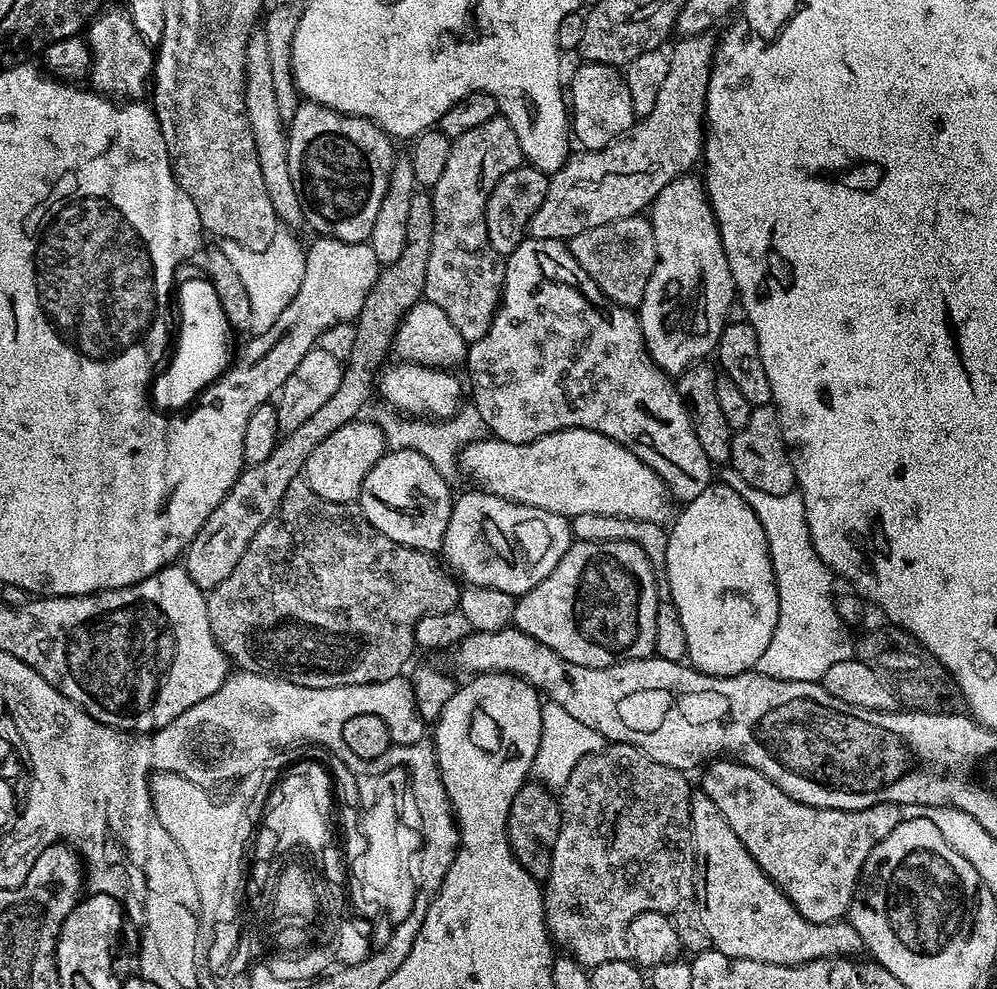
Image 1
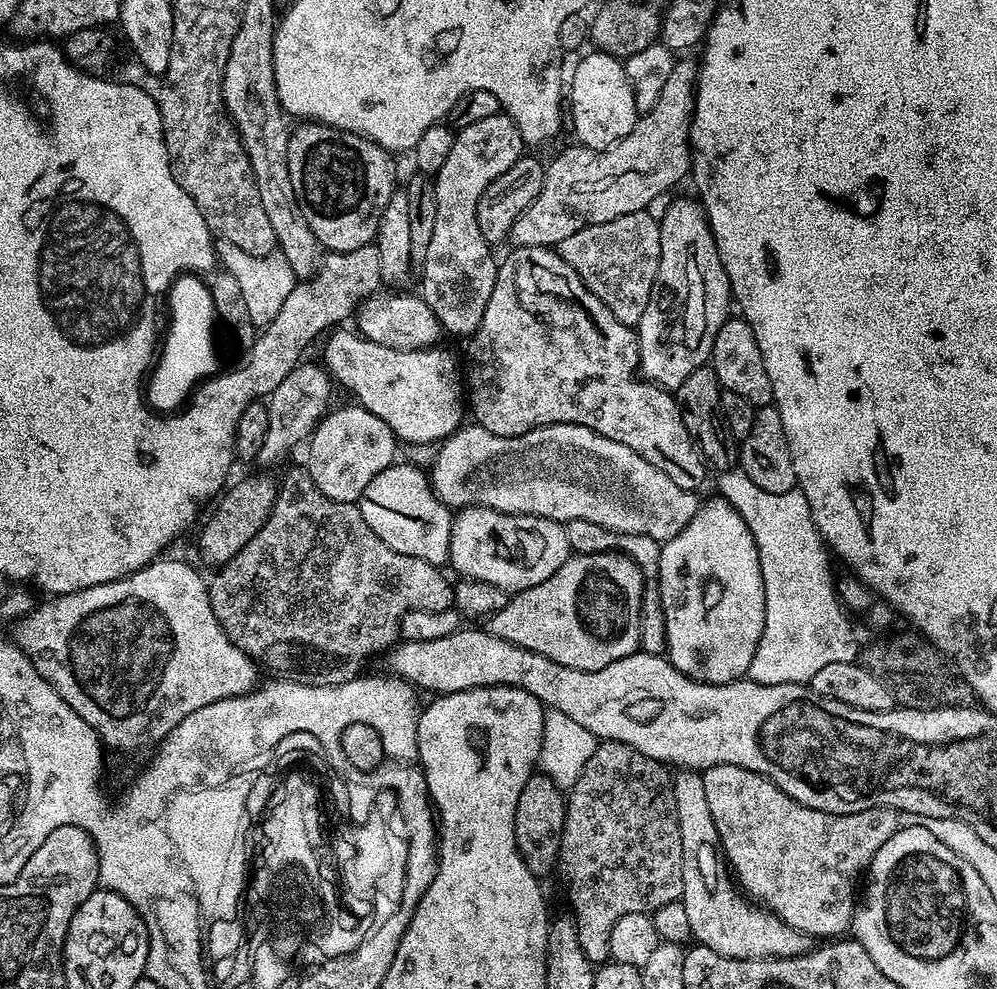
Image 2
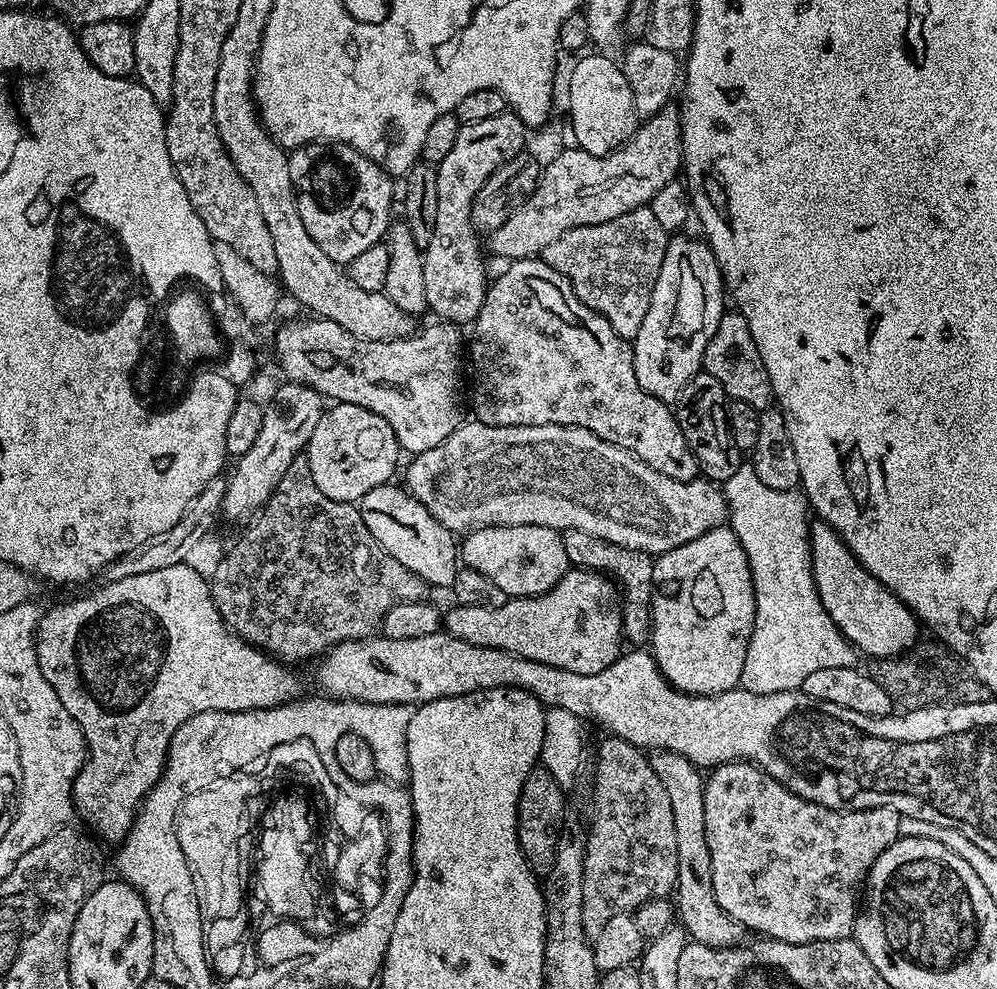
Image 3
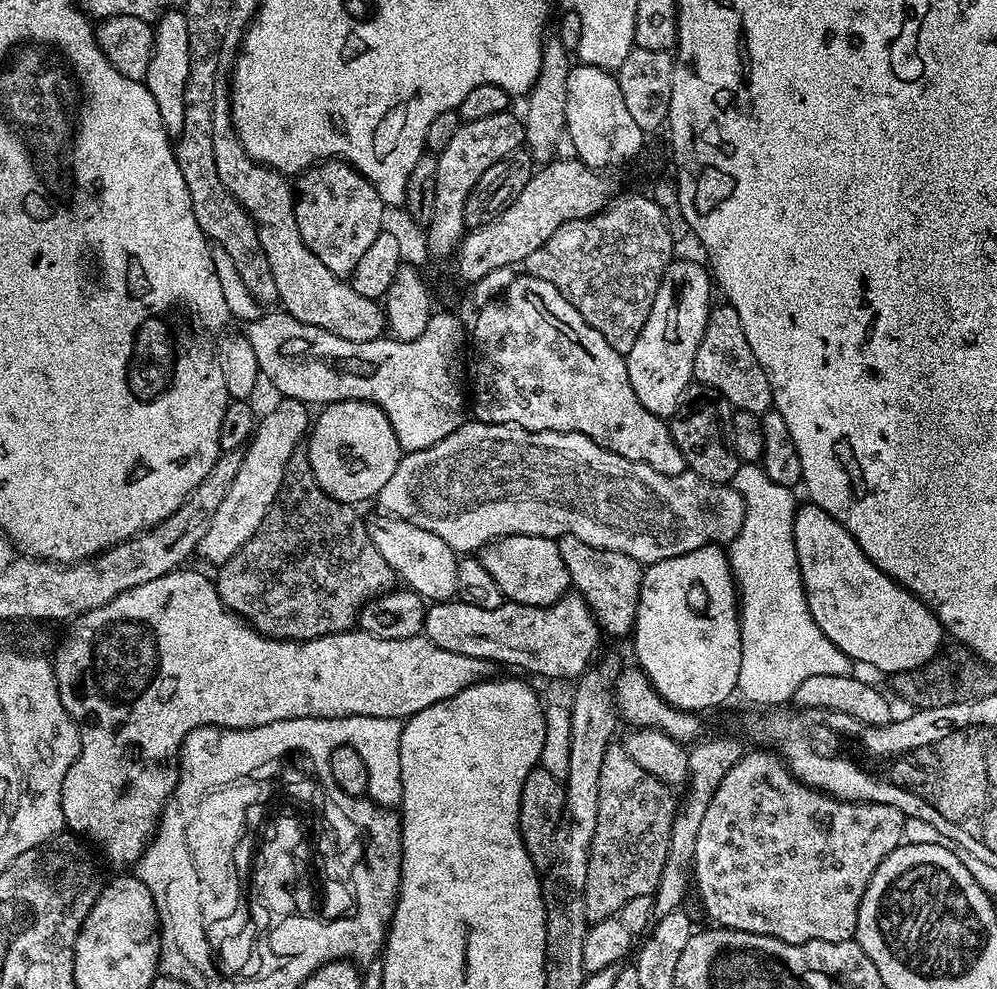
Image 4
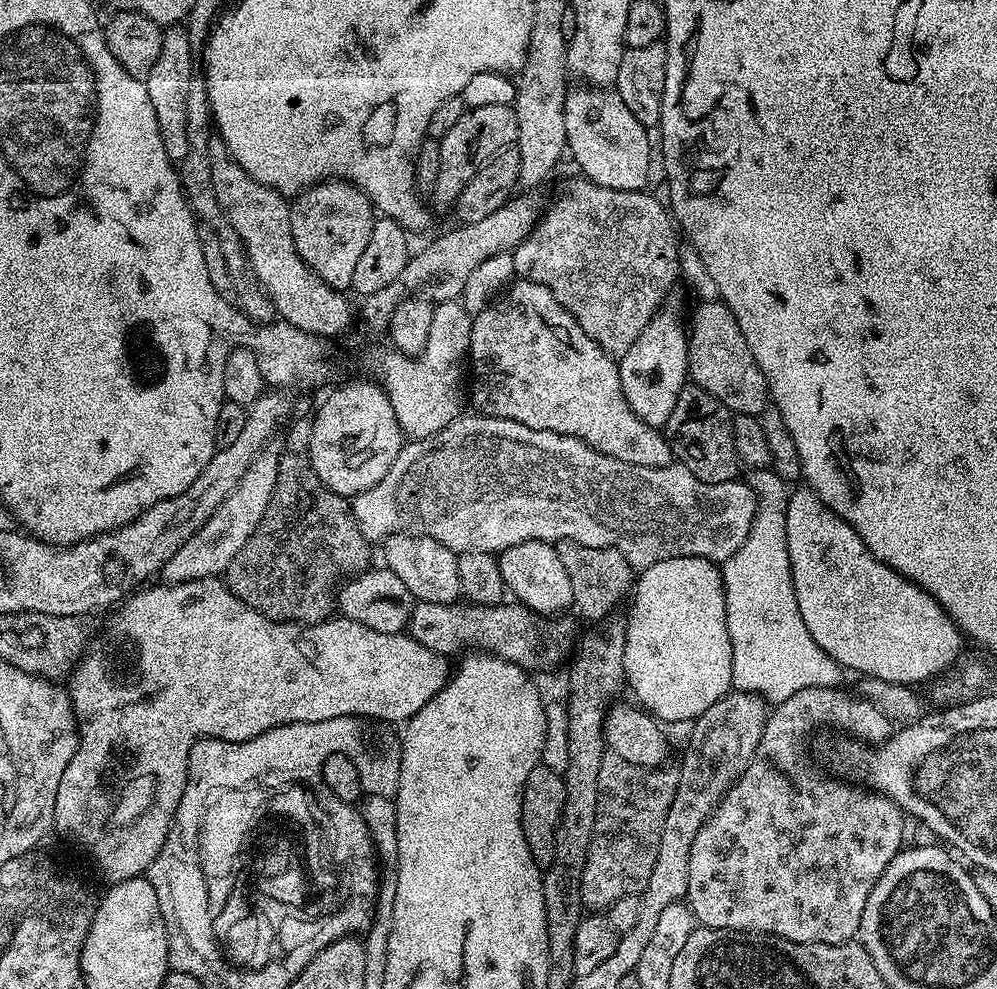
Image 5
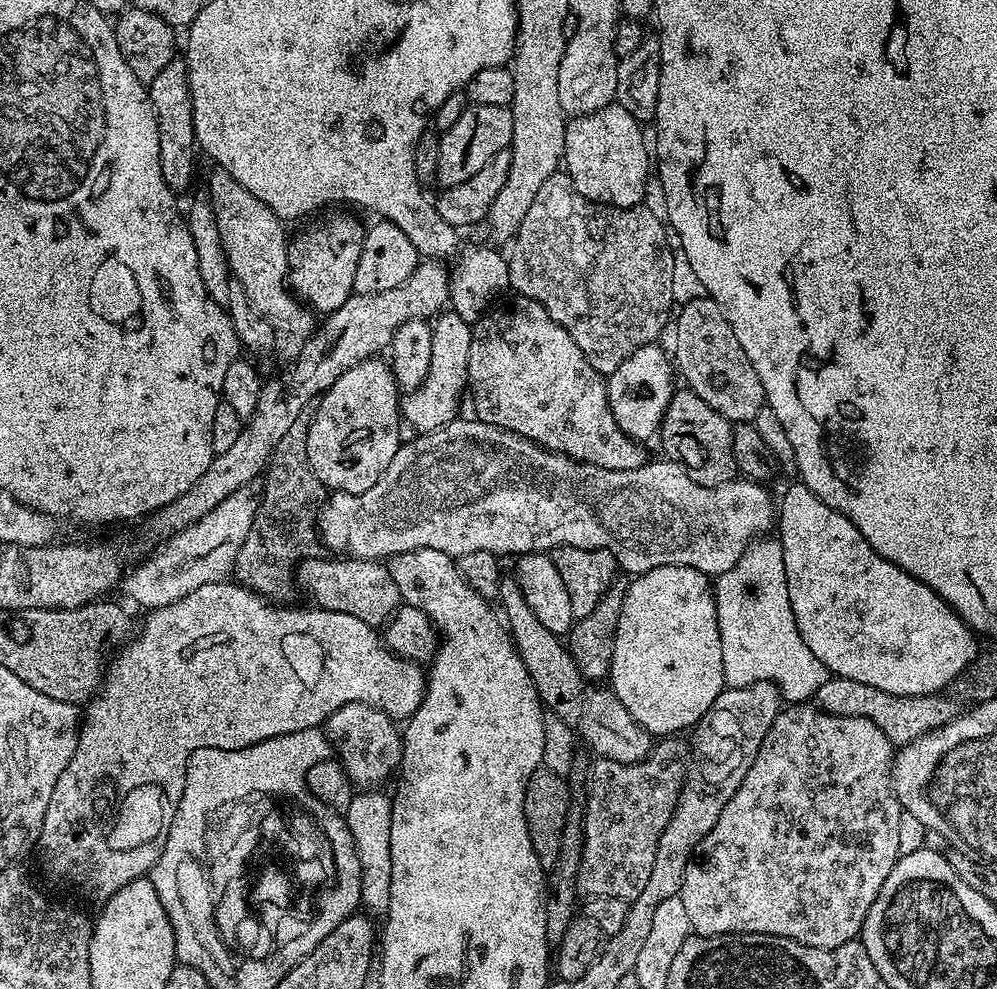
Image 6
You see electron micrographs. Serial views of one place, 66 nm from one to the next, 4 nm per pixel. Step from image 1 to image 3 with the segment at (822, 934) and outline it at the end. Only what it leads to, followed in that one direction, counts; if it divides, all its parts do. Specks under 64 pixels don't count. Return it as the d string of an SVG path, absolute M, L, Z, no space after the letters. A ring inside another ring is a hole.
M653 751L650 763L658 782L670 798L670 810L674 810L674 830L678 838L678 878L674 889L675 915L685 932L697 944L711 948L735 948L745 939L746 929L730 914L718 906L710 883L710 854L704 837L706 810L704 809L704 781L701 769L682 754Z

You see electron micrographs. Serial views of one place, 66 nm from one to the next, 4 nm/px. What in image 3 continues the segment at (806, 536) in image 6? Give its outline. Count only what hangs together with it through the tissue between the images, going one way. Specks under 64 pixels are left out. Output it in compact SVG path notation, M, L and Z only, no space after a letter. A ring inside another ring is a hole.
M816 522L811 525L810 547L812 573L818 590L818 598L826 614L830 614L830 618L840 628L840 633L856 647L857 653L864 655L865 652L868 658L884 660L887 656L898 656L902 652L907 652L917 643L916 635L922 632L922 628L915 614L893 592L886 590L886 586L882 586L882 582L878 582L878 578L874 578L874 574L870 574L870 570L862 566L862 562L858 562L856 555L844 544L844 539L829 524Z

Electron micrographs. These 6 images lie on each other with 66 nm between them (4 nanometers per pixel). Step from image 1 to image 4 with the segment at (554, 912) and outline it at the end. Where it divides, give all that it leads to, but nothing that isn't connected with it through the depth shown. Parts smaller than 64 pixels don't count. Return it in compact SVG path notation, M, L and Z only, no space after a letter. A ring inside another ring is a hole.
M614 742L608 747L606 758L602 758L602 778L598 786L598 826L594 826L590 866L586 870L586 914L589 921L616 916L632 898L655 893L658 878L662 878L662 866L666 866L670 830L678 807L677 797L672 797L672 792L669 785L642 770L642 766L626 754L623 743Z

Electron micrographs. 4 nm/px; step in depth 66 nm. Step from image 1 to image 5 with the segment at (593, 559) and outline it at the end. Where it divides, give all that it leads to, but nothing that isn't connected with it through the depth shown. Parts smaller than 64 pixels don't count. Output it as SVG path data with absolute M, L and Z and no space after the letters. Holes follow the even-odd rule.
M421 600L412 611L406 632L413 640L426 646L426 650L434 650L441 656L451 657L452 652L475 650L489 656L500 656L519 668L533 670L532 668L552 668L564 659L569 659L578 639L578 631L570 621L560 619L564 618L549 618L532 612L519 602L482 606L460 602L439 604Z

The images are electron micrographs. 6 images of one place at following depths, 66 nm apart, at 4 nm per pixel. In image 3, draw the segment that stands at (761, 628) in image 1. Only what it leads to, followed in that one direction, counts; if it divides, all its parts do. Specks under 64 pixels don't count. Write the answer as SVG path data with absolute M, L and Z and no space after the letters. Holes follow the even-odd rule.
M731 527L715 528L655 557L651 605L650 651L662 675L679 692L688 692L691 696L713 696L739 685L742 662L746 662L746 650L756 621L756 591L746 550L742 550L742 542Z

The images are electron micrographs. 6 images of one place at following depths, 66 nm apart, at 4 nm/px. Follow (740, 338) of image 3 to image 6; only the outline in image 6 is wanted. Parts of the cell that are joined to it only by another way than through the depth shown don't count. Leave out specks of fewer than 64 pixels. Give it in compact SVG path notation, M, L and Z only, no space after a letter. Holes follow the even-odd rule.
M709 295L686 302L675 313L674 328L675 324L676 356L674 352L674 364L678 369L679 379L681 376L684 379L681 381L691 388L694 394L698 394L698 398L702 398L702 402L706 402L706 406L714 406L714 410L718 410L718 414L722 414L728 420L733 422L755 421L758 410L766 407L762 382L758 378L758 370L754 370L750 358L746 358L746 354L742 350L742 342L738 342L738 337L734 335L734 330L726 318L726 314L722 314L718 302L714 302Z

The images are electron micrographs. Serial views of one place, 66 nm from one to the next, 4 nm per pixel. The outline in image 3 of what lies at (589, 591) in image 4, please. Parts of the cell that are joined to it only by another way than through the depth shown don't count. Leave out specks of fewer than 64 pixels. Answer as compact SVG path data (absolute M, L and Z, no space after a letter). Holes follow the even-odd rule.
M566 528L563 529L562 535L566 546L566 558L572 568L603 570L609 577L614 578L622 593L622 615L627 643L632 646L647 645L652 634L653 557L642 550L632 550L626 546L618 546L614 542L596 540L594 534L586 534L586 530Z

